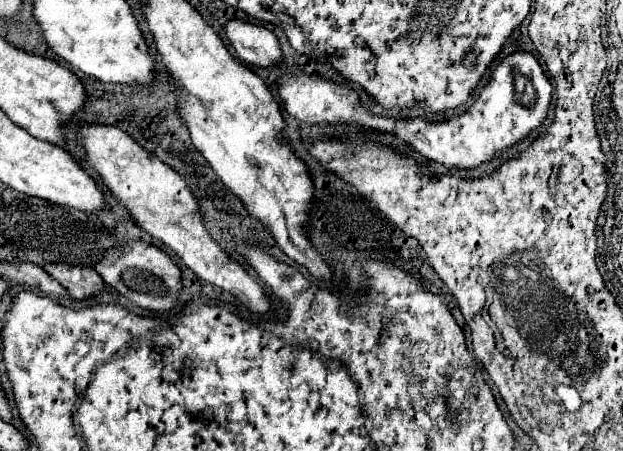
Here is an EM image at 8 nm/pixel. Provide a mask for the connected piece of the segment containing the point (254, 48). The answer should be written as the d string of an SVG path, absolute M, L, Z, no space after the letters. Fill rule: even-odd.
M229 20L225 34L243 62L253 66L273 66L281 62L281 48L271 30L251 22Z

